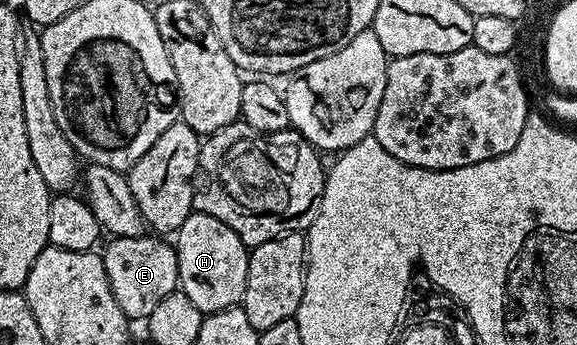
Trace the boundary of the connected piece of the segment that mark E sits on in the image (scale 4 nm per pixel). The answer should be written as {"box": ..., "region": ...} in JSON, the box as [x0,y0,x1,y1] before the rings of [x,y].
{"box":[101,234,178,321],"region":[[[149,234],[140,237],[120,237],[119,239],[111,238],[110,244],[107,245],[106,251],[101,252],[104,261],[104,269],[108,277],[108,285],[112,291],[112,297],[116,299],[116,305],[120,307],[127,320],[145,321],[149,319],[152,309],[156,309],[156,305],[160,305],[160,301],[164,301],[164,297],[168,297],[178,287],[178,253],[173,246],[170,247],[165,243],[165,238],[154,237],[158,239],[150,239]]]}

